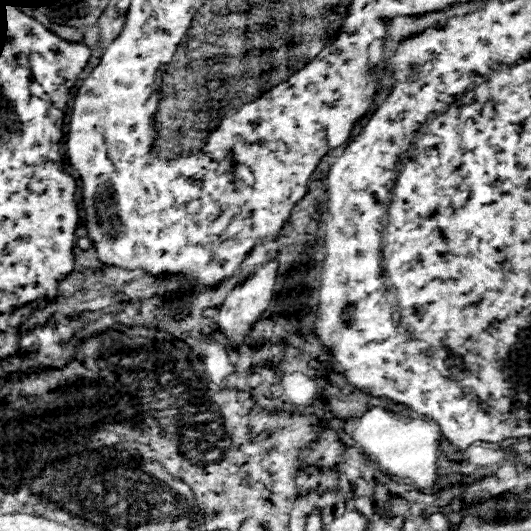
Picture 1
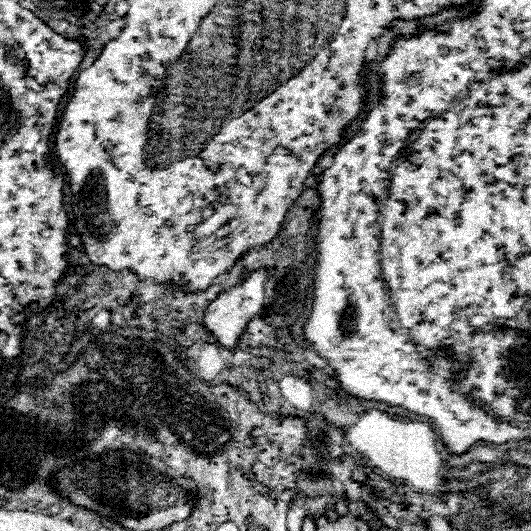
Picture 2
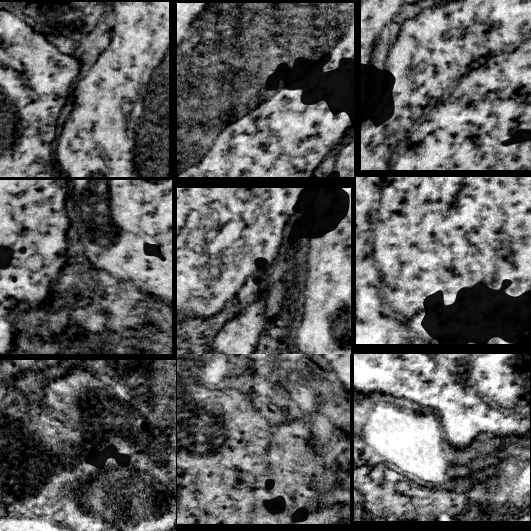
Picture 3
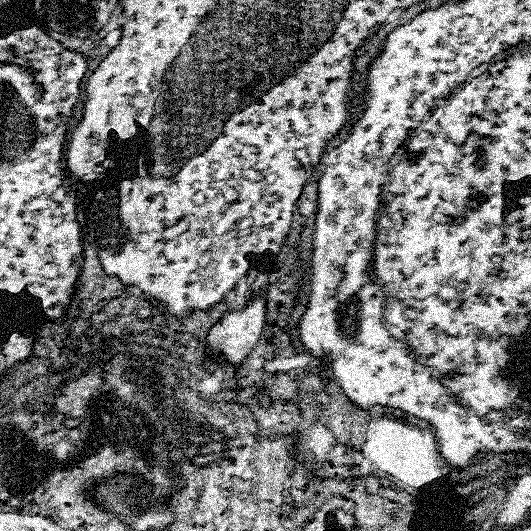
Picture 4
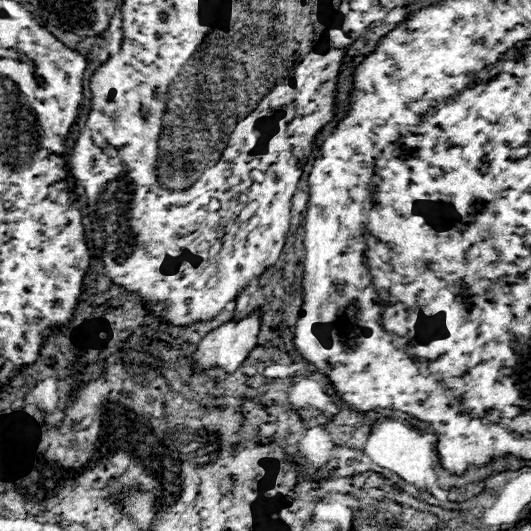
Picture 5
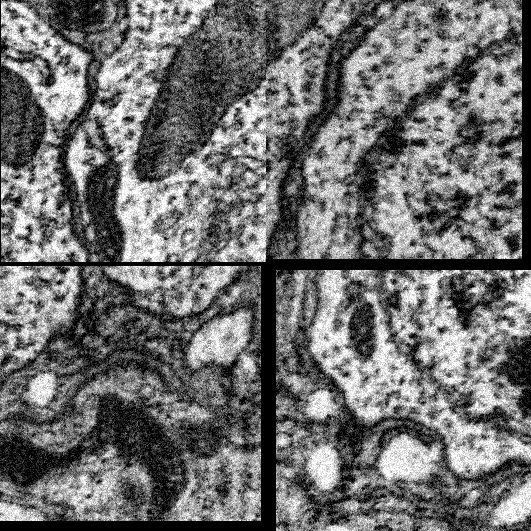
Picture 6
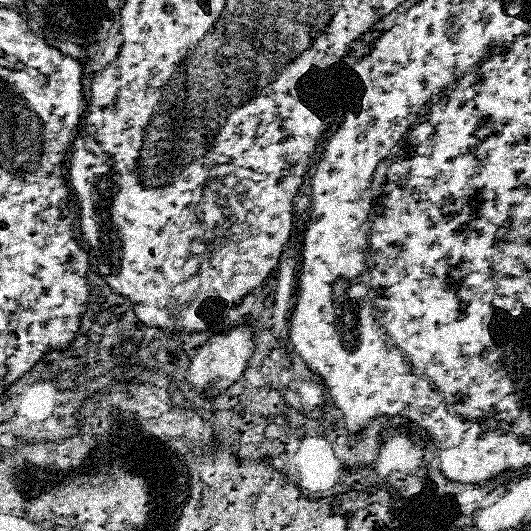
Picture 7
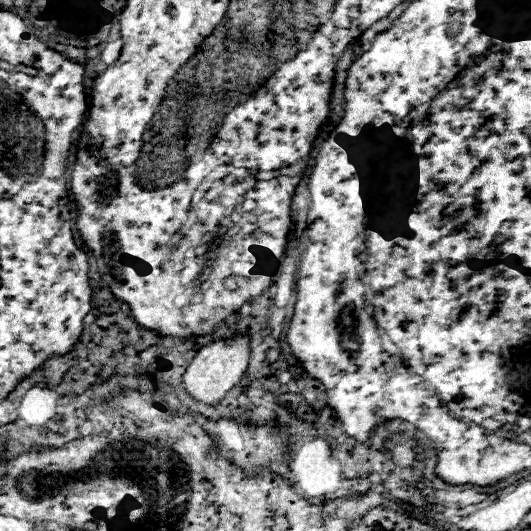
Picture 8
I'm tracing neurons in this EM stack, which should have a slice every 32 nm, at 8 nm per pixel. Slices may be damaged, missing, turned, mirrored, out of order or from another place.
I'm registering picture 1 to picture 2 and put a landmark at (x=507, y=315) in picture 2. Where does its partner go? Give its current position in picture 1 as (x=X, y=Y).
(x=506, y=315)

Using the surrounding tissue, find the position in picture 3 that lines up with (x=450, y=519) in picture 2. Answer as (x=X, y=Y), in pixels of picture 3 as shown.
(x=452, y=509)

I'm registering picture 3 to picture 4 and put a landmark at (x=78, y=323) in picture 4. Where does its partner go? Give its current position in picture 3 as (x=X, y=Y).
(x=64, y=318)

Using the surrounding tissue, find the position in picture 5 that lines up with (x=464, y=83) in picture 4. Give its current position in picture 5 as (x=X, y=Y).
(x=471, y=84)

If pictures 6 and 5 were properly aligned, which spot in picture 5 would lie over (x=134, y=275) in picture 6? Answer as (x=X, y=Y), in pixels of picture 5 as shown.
(x=145, y=287)

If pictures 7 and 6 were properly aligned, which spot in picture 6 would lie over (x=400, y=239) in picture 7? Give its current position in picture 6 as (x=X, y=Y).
(x=388, y=231)

